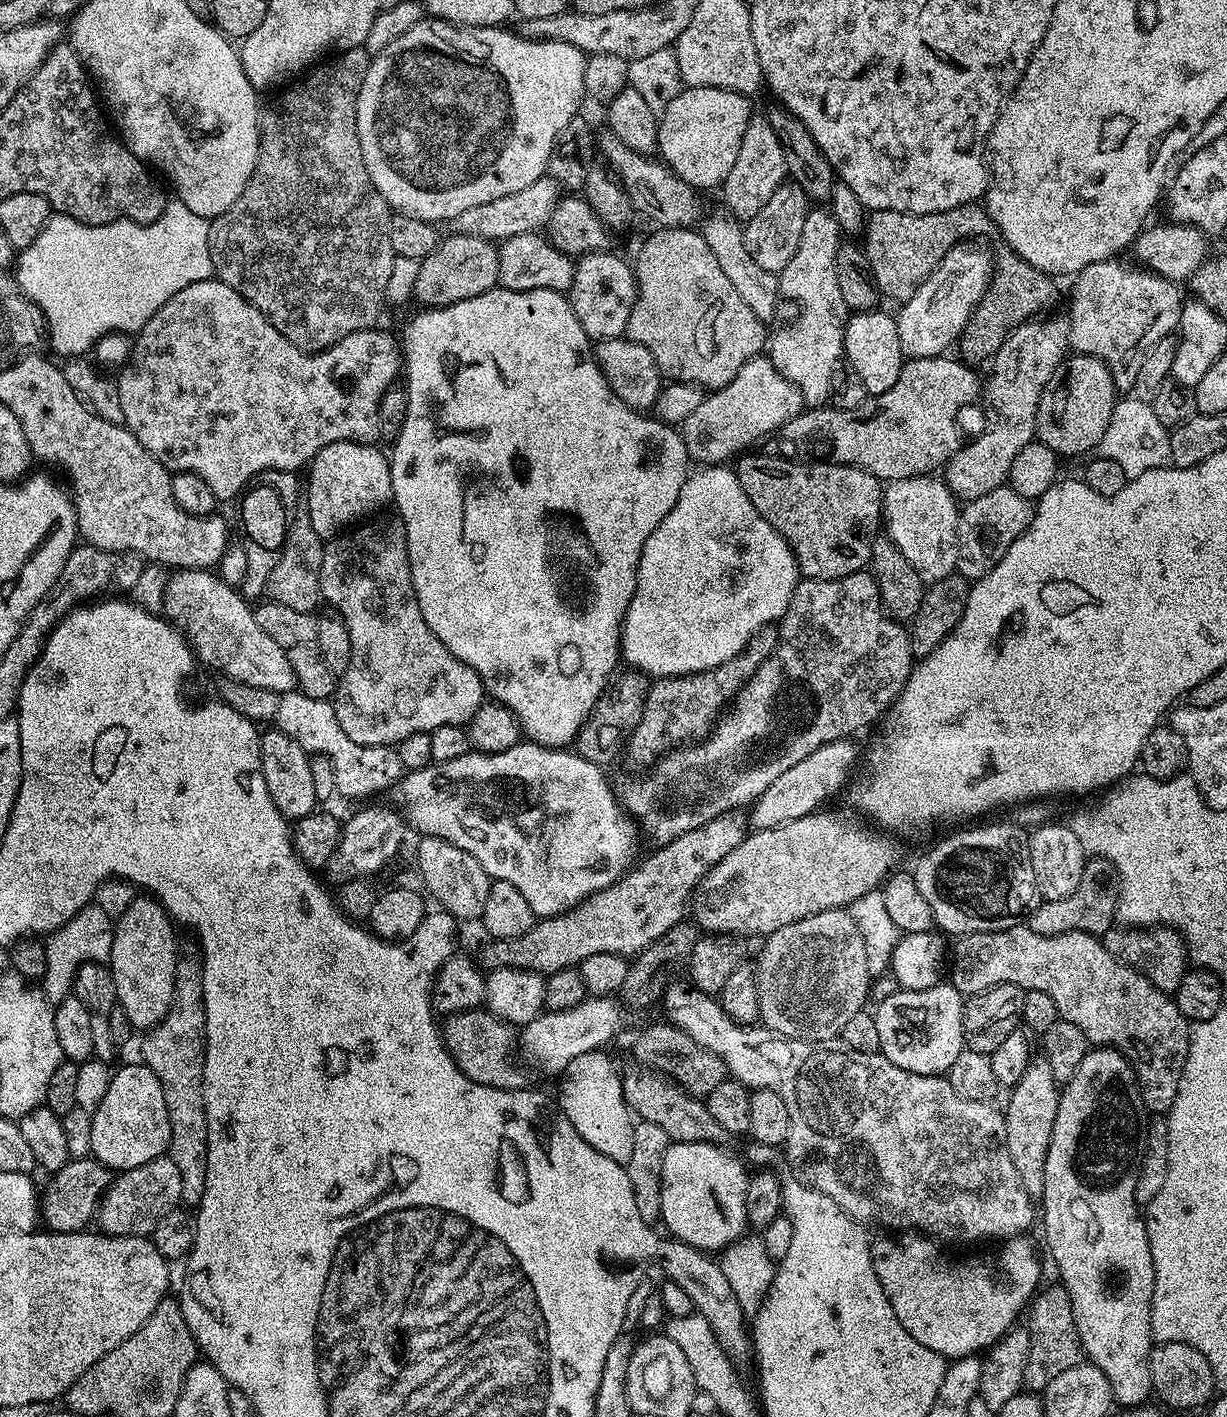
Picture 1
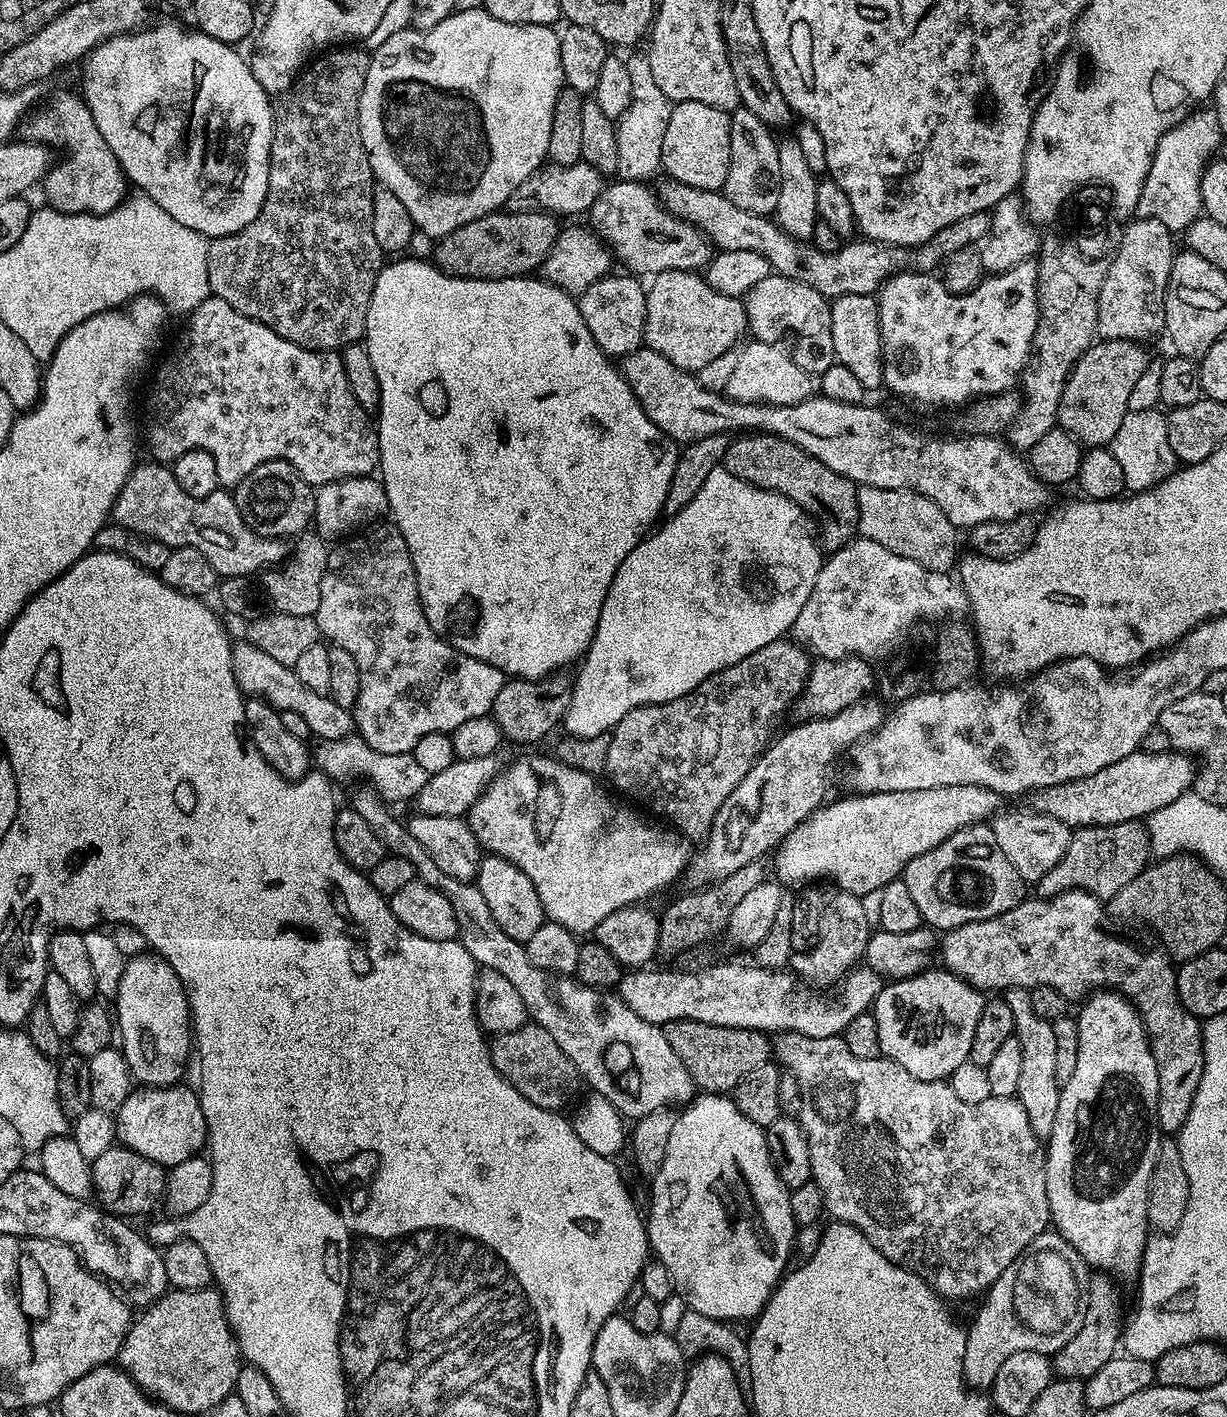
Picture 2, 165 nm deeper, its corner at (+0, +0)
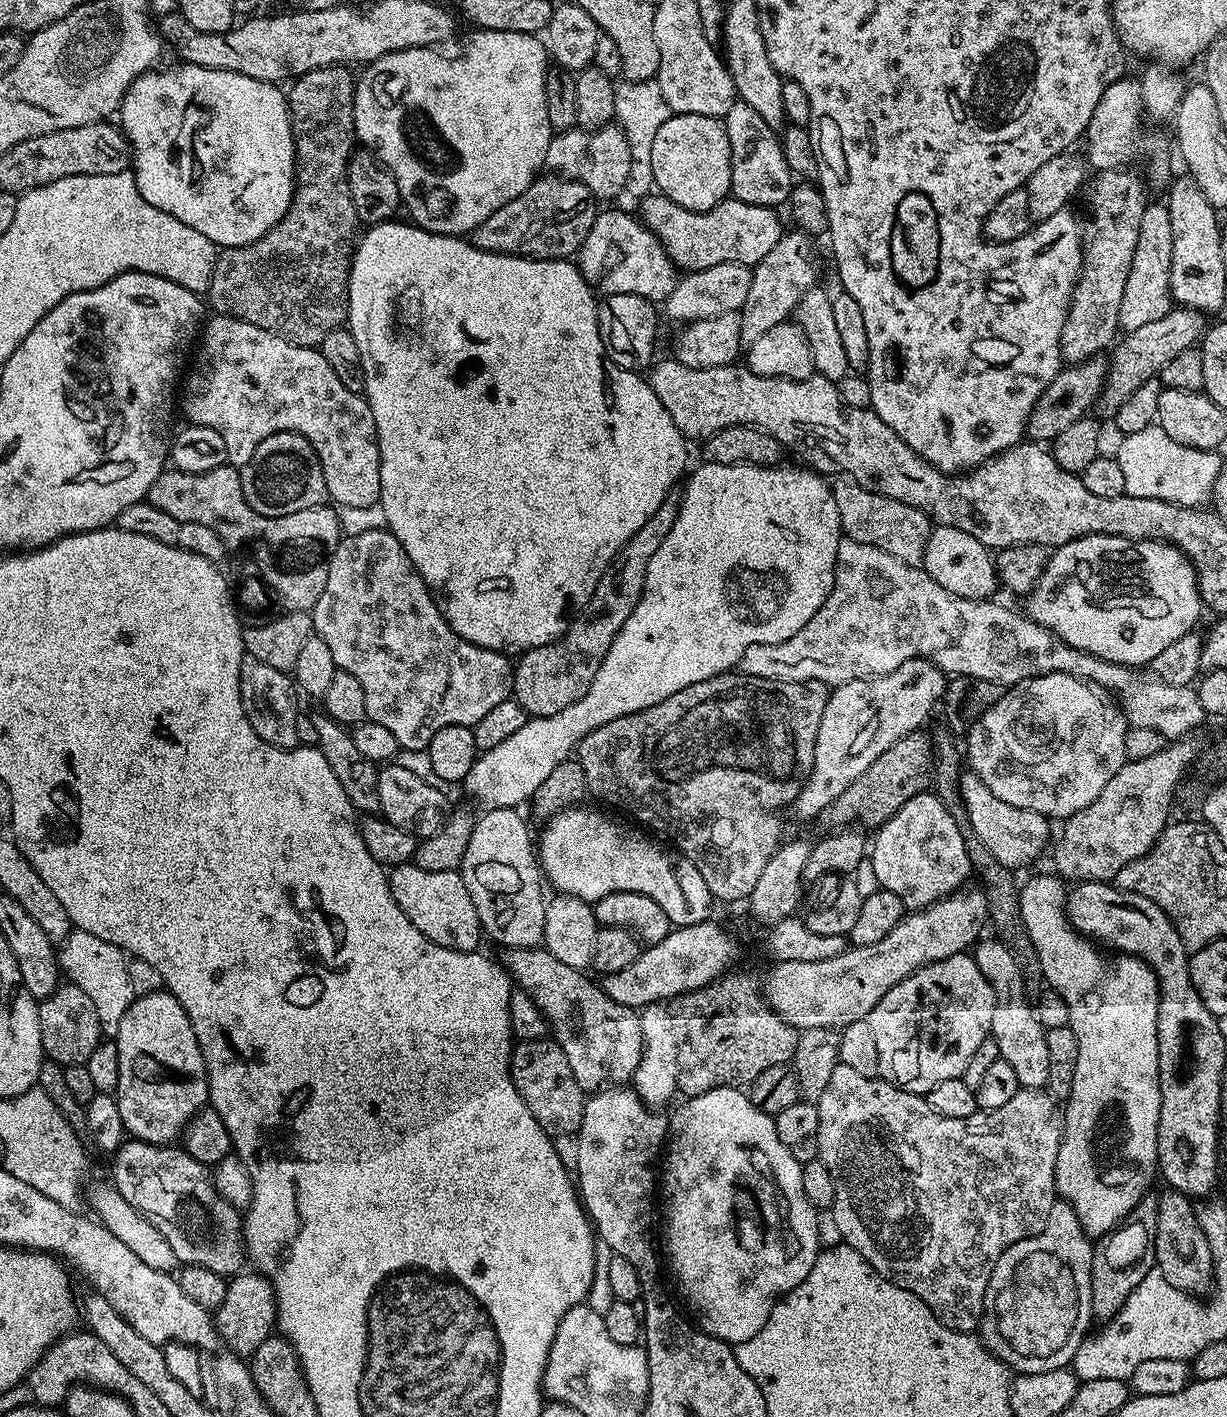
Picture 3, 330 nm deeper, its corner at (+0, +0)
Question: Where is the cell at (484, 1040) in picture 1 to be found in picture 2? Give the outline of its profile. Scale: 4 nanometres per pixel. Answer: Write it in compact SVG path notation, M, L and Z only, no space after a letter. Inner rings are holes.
M534 1022L523 1024L518 1030L493 1035L490 1040L490 1053L500 1077L510 1082L510 1086L514 1086L514 1090L518 1090L518 1094L522 1094L522 1098L526 1098L529 1104L543 1108L545 1112L564 1110L568 1099L575 1094L576 1087L581 1087L582 1081L576 1073L574 1062L570 1062L566 1054L562 1054L562 1046L558 1046L558 1042L554 1042L554 1038L550 1038L550 1034L546 1034L546 1030L542 1030L542 1026Z

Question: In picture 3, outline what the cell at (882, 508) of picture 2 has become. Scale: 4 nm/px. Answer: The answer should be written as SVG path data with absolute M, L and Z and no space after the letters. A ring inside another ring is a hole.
M833 475L830 487L834 494L834 506L838 506L840 531L847 539L886 550L886 554L894 554L894 558L907 564L923 565L926 544L934 527L929 513L906 502L866 490L852 476Z

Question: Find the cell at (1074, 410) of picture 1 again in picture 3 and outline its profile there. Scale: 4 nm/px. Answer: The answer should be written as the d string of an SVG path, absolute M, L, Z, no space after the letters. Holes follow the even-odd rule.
M1173 306L1166 314L1162 314L1162 318L1157 318L1147 326L1133 332L1124 332L1111 349L1110 359L1107 361L1108 373L1100 391L1098 408L1108 414L1114 414L1118 406L1122 406L1122 402L1126 402L1126 398L1130 398L1130 394L1134 394L1134 390L1142 386L1142 382L1157 379L1166 362L1182 354L1182 350L1193 347L1203 337L1206 331L1204 320L1205 313L1195 312L1192 308Z

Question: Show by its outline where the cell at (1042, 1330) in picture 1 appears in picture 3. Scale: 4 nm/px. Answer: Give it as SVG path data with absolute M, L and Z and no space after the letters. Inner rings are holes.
M1155 1195L1144 1196L1128 1219L1119 1228L1113 1228L1105 1236L1095 1241L1092 1250L1092 1265L1090 1266L1090 1290L1092 1291L1092 1315L1097 1321L1112 1320L1122 1310L1126 1298L1156 1268L1156 1215L1158 1214L1158 1199Z

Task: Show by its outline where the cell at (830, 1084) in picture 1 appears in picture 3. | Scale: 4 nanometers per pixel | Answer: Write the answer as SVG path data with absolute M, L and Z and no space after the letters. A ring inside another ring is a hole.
M839 1063L830 1074L830 1086L822 1094L816 1104L818 1110L818 1150L819 1160L830 1170L830 1178L834 1178L834 1202L831 1212L834 1222L838 1222L838 1230L843 1243L848 1244L878 1274L882 1274L890 1282L913 1292L946 1326L959 1332L975 1333L984 1317L984 1299L986 1286L990 1282L990 1274L994 1270L996 1260L1014 1242L1022 1242L1022 1238L1030 1238L1038 1234L1046 1226L1050 1218L1050 1206L1058 1198L1056 1191L1056 1167L1058 1166L1058 1150L1064 1133L1064 1113L1061 1105L1048 1095L1047 1091L1035 1088L1021 1088L1006 1106L993 1112L977 1110L970 1118L942 1118L942 1114L934 1114L930 1110L927 1099L919 1092L907 1092L894 1086L883 1078L862 1078L862 1074L850 1070L850 1066Z

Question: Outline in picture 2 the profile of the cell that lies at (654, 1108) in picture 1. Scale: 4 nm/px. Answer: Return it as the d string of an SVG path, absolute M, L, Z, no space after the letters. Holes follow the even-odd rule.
M368 782L361 783L360 786L361 788L353 790L350 806L358 810L358 814L370 825L370 830L378 834L378 838L391 855L404 856L414 866L421 882L429 884L431 888L438 888L442 894L446 894L450 907L454 910L454 918L458 918L456 931L458 942L466 946L470 958L474 958L477 965L498 970L498 974L503 974L515 986L518 994L522 994L522 1002L526 1002L529 1017L538 1026L542 1026L542 1030L546 1030L546 1034L550 1034L550 1038L554 1038L558 1046L562 1046L562 1054L566 1054L566 1058L574 1062L576 1073L580 1075L581 1081L585 1085L589 1084L595 1095L609 1100L624 1118L629 1118L628 1116L639 1118L655 1112L676 1110L693 1099L694 1085L690 1074L686 1066L682 1066L682 1058L678 1058L678 1054L670 1050L670 1042L666 1042L661 1025L651 1024L638 1018L638 1014L634 1014L634 1010L630 1010L630 1006L626 1006L624 999L615 991L586 988L575 978L557 978L553 973L536 968L530 962L525 945L519 940L510 938L510 934L506 934L502 926L494 922L490 914L490 906L486 906L485 895L482 894L478 884L472 880L450 878L450 874L444 873L434 863L434 858L430 858L426 846L422 846L422 842L418 842L418 838L410 834L407 823L399 824L396 821L395 814L391 812L393 809L387 800L380 796L378 790Z

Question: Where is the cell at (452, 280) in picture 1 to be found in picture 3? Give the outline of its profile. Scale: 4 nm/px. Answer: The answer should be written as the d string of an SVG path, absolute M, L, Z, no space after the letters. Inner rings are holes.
M555 174L536 179L518 198L506 202L502 210L494 210L482 226L470 234L474 247L494 254L529 256L531 260L566 260L579 252L598 211L598 201L582 182L565 180Z

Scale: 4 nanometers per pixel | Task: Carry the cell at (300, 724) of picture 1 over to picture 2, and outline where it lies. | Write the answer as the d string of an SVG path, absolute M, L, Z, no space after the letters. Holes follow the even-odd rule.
M358 734L319 741L317 745L313 751L315 765L329 779L336 782L358 777L360 780L368 780L370 785L378 790L380 796L390 804L395 804L404 798L415 797L429 777L428 772L422 769L411 752L383 754L382 751L370 747Z

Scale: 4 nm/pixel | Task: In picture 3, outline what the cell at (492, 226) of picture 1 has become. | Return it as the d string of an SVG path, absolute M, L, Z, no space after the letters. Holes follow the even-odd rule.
M615 123L607 124L597 132L588 132L577 126L568 132L553 135L550 146L546 146L544 168L565 180L582 182L582 186L586 186L597 201L612 202L616 195L624 192L626 178L630 177L630 160L630 147L623 130Z

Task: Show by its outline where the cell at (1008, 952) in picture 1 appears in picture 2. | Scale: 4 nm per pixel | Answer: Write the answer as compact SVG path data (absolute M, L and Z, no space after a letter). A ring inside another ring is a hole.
M1063 892L1061 896L1056 896L1053 900L1038 900L1035 898L1025 898L1021 900L1014 910L1006 910L1006 914L998 914L989 920L982 922L970 922L966 926L949 928L939 937L938 952L944 959L943 967L949 972L953 972L958 978L962 979L972 988L976 988L981 994L1004 994L1009 988L1053 988L1058 994L1065 996L1069 1002L1080 1002L1085 998L1093 995L1097 990L1115 990L1120 995L1126 997L1136 1008L1136 1013L1140 1015L1140 1020L1144 1024L1144 1029L1148 1035L1148 1045L1154 1054L1154 1062L1158 1066L1158 1106L1156 1107L1156 1124L1159 1126L1161 1133L1176 1134L1186 1122L1186 1114L1190 1114L1190 1106L1194 1102L1194 1094L1198 1090L1198 1082L1202 1078L1202 1066L1204 1065L1204 1033L1202 1024L1197 1017L1192 1016L1182 1006L1178 998L1176 989L1176 968L1170 959L1167 951L1163 947L1151 944L1148 940L1135 940L1132 936L1123 936L1120 932L1115 932L1111 928L1107 907L1096 896L1088 892Z

